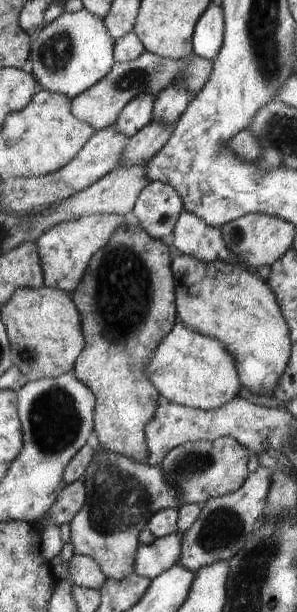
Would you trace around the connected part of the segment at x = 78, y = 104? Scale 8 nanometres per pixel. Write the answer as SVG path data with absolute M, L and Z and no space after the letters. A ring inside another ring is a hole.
M145 51L135 60L126 63L116 63L111 72L102 81L80 93L78 97L71 99L71 112L76 119L90 124L90 126L95 128L96 132L100 132L111 125L115 125L122 111L140 94L150 94L150 96L157 97L168 86L172 86L172 82L184 80L184 76L186 76L186 80L188 80L186 82L186 90L188 90L192 100L206 88L212 74L214 74L214 62L198 57L196 54L191 59L187 56L179 60L173 60L161 58Z

